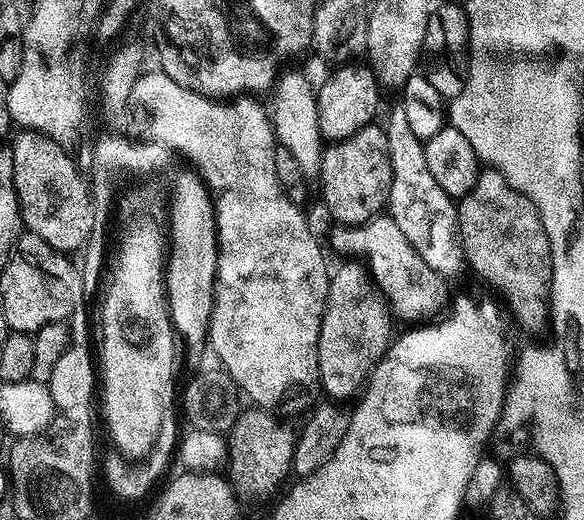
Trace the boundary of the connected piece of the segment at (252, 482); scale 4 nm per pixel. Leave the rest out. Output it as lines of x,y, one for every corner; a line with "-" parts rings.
269,408
242,409
234,422
233,429
227,434
229,461
227,481
234,494
242,503
265,502
277,489
282,489
281,481
290,477
293,464
293,445
297,434
281,418
276,418

